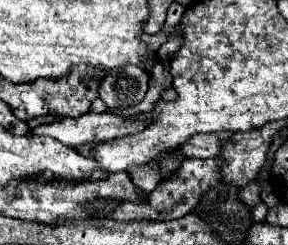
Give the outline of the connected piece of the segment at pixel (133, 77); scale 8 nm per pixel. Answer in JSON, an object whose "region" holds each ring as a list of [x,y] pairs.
{"region":[[[128,65],[100,81],[100,99],[108,109],[128,109],[140,103],[148,91],[148,73],[140,67]]]}

